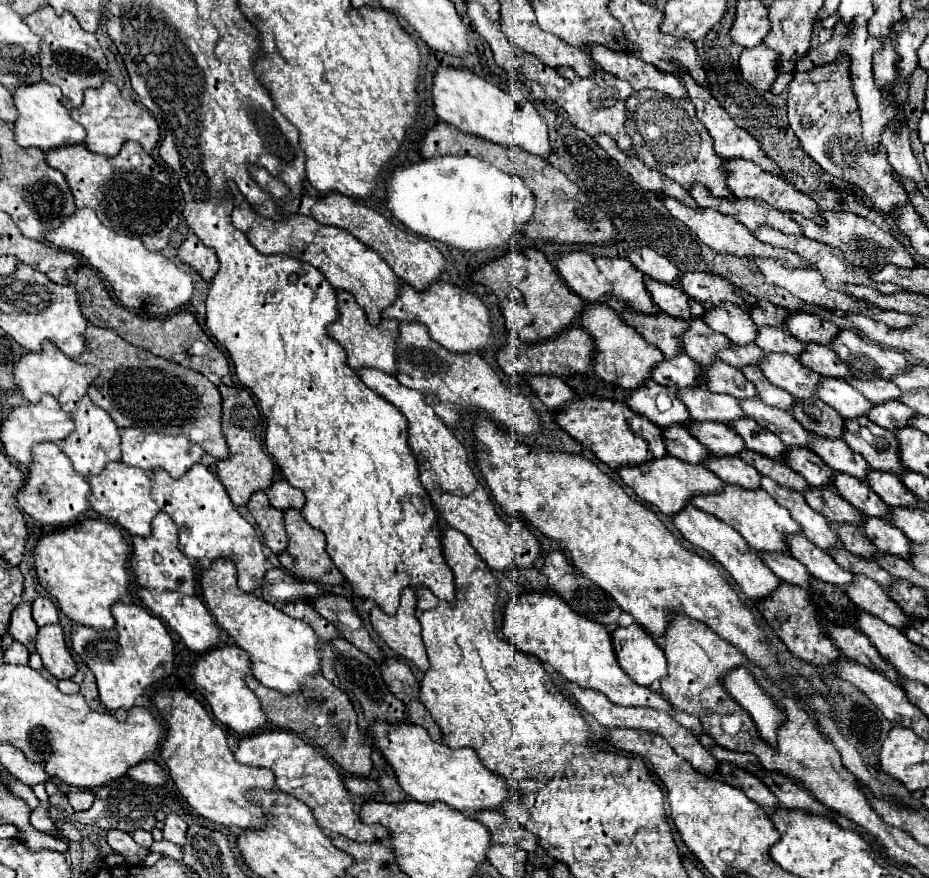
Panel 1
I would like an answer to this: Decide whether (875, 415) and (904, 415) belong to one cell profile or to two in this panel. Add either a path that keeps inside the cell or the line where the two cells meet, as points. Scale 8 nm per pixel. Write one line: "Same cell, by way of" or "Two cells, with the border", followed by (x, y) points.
Same cell, by way of (894, 410)

